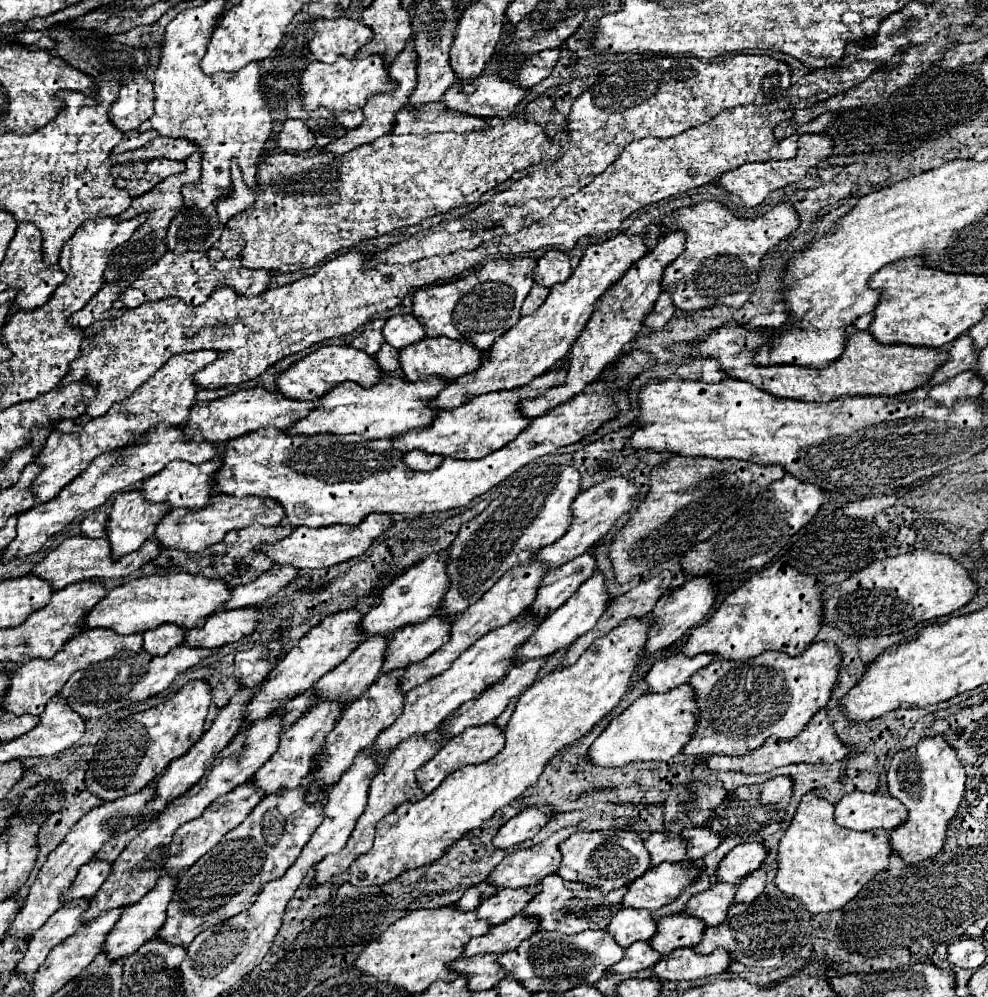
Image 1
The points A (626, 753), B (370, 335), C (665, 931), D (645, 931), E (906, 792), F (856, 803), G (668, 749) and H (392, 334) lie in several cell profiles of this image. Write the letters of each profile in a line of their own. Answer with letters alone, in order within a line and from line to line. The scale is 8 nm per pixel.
A G
B
C
D
E
F
H

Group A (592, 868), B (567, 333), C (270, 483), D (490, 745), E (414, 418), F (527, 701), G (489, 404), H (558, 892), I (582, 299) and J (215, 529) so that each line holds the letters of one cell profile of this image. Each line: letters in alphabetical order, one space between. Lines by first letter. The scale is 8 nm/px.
A
B I
C
D
E
F
G
H
J

